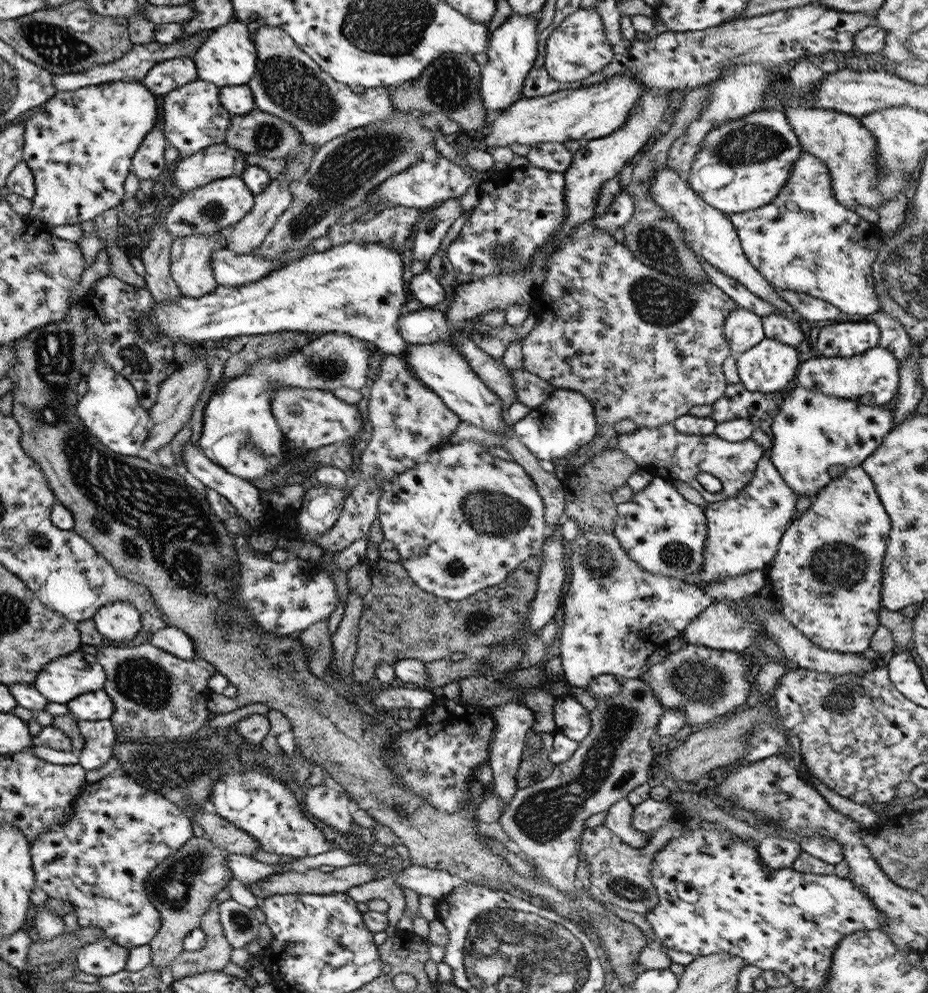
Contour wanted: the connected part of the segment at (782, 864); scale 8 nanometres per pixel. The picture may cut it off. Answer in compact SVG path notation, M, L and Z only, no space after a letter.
M778 836L762 838L755 847L761 863L771 870L790 867L802 850L801 843Z

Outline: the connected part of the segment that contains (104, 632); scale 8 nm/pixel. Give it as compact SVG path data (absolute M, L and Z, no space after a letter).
M111 602L101 606L90 620L104 644L127 645L140 630L140 618L129 602Z

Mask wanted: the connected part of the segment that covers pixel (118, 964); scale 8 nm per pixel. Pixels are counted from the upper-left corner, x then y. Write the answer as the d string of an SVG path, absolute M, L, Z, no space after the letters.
M101 936L77 950L77 968L85 974L102 977L124 969L128 950Z

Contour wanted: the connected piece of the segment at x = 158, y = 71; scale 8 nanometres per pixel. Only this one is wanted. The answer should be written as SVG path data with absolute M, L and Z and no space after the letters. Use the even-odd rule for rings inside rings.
M178 56L158 62L140 83L153 96L163 96L197 78L192 56Z

